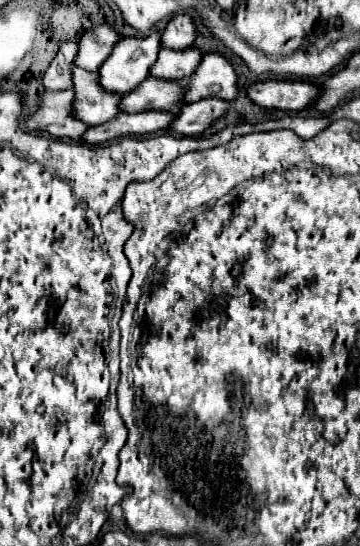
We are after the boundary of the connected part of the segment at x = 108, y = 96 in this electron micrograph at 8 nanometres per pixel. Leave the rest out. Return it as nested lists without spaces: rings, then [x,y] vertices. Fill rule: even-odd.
[[[74,68],[74,90],[74,112],[82,122],[96,126],[122,114],[118,108],[118,100],[122,100],[122,96],[114,96],[114,92],[102,92],[102,88],[98,88],[98,72]]]

